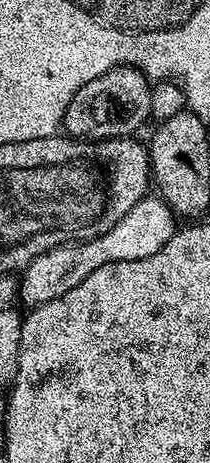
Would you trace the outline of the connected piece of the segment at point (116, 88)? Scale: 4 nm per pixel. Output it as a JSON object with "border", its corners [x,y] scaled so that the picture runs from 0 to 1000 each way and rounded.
{"border":[[[533,151],[386,186],[314,231],[295,263],[305,283],[352,300],[410,302],[510,302],[519,296],[624,294],[643,287],[671,263],[714,253],[729,210],[705,201],[695,166],[629,158],[576,160]]]}

